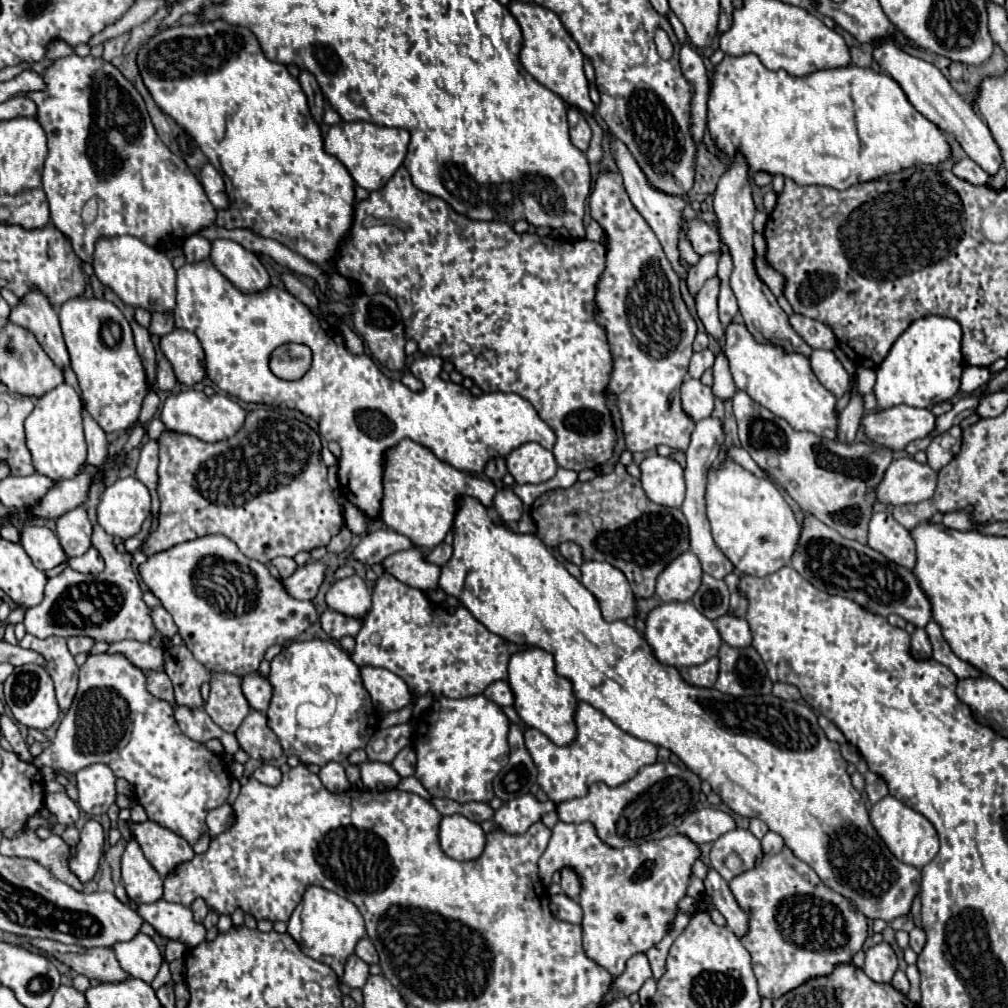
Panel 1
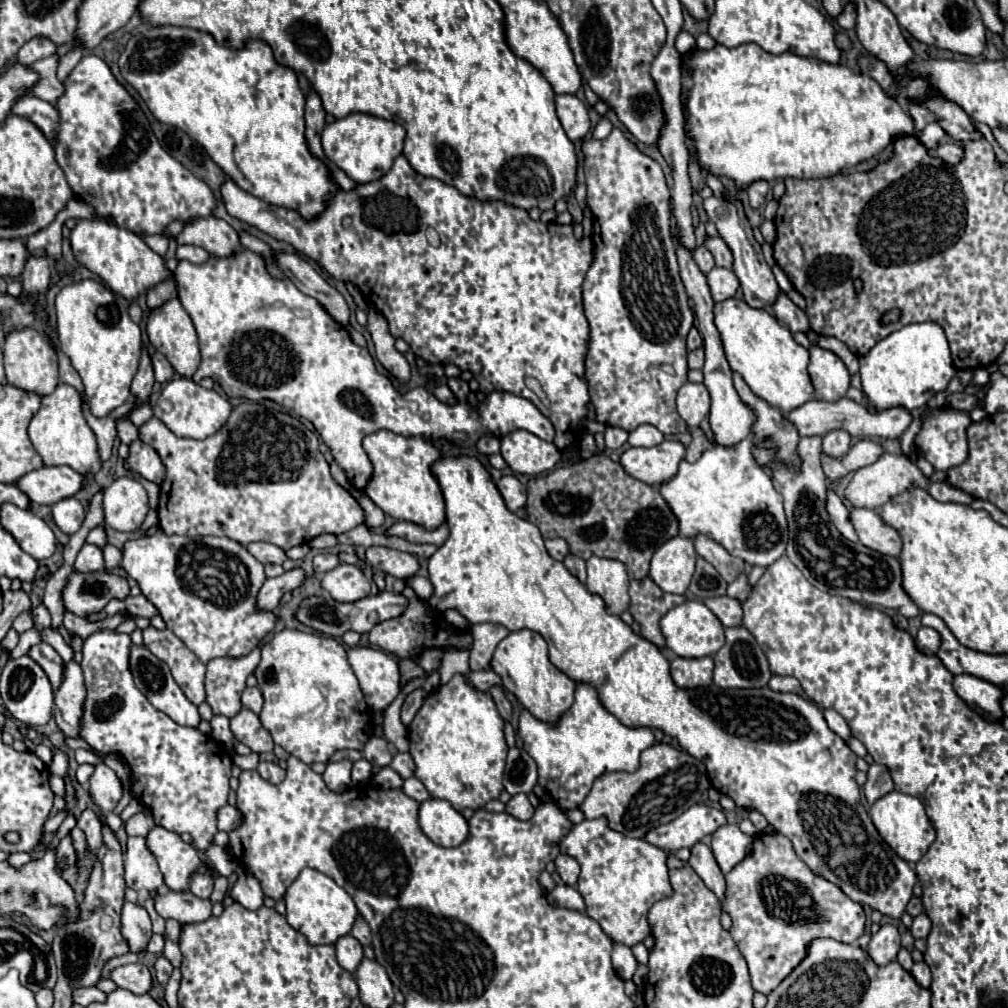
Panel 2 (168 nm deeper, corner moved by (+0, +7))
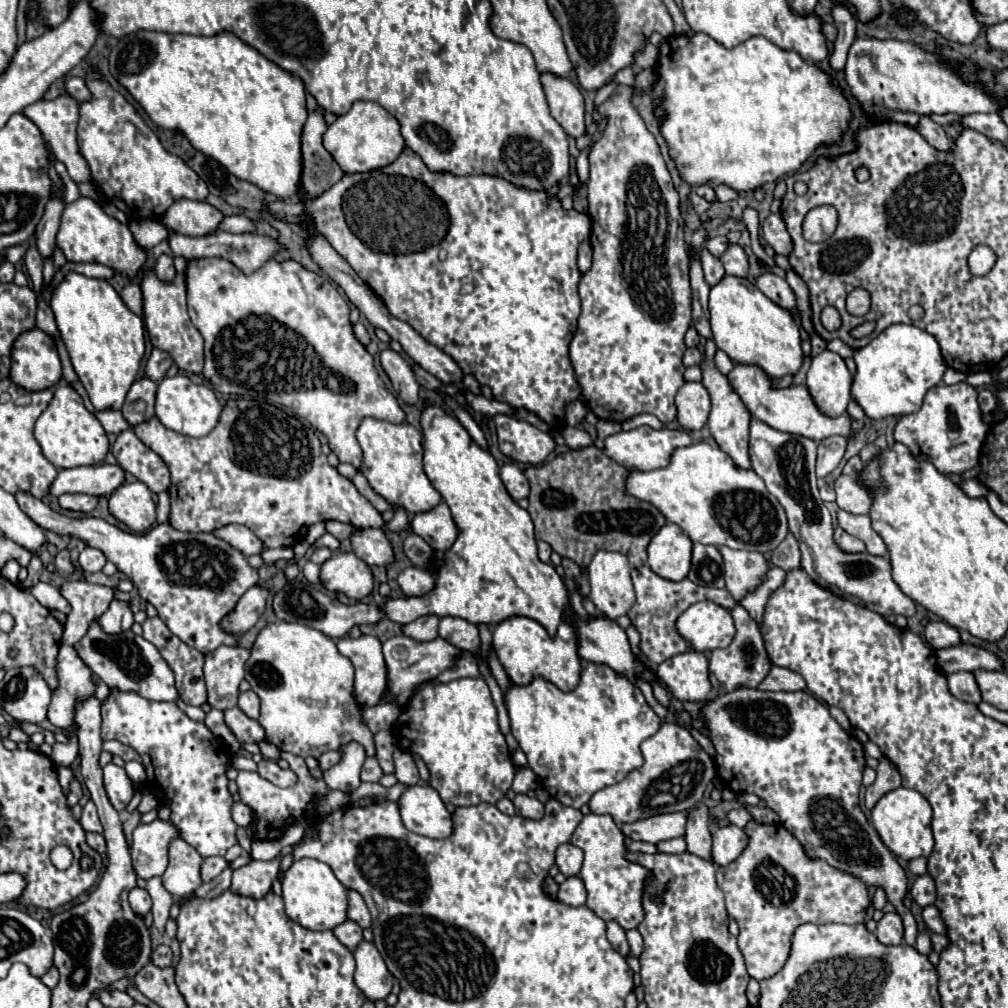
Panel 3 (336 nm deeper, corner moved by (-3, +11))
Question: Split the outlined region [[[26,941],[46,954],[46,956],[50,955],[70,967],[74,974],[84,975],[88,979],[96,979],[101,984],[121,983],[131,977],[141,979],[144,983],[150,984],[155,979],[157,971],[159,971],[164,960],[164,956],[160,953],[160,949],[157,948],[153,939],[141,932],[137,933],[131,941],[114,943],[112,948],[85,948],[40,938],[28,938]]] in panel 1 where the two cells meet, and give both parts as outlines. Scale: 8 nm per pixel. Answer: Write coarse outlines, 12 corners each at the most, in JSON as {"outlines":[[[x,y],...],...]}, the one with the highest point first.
{"outlines":[[[141,932],[112,948],[121,968],[148,984],[164,960]],[[40,938],[26,941],[74,974],[101,984],[131,978],[113,948],[85,948]]]}

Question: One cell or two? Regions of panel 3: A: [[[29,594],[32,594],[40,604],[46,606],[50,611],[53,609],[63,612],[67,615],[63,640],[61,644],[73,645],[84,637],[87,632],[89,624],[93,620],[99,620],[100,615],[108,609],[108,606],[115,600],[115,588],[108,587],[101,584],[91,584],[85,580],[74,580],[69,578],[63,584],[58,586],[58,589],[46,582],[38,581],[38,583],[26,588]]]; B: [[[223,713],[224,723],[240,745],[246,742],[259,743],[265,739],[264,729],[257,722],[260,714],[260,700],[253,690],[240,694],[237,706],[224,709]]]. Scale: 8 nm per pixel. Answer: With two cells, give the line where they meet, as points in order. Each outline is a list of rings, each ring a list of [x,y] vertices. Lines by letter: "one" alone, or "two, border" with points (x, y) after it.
A: two, border (58, 589), (59, 593), (69, 604), (70, 611), (67, 615)
B: two, border (237, 706), (245, 715), (256, 720)

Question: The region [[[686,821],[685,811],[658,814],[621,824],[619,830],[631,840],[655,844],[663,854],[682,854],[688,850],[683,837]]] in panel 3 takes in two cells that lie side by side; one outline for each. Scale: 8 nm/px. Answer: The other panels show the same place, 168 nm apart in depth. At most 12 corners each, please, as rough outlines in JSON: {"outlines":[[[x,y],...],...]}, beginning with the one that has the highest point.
{"outlines":[[[687,813],[621,824],[624,837],[657,844],[684,835]],[[683,836],[662,840],[655,846],[663,854],[688,850]]]}

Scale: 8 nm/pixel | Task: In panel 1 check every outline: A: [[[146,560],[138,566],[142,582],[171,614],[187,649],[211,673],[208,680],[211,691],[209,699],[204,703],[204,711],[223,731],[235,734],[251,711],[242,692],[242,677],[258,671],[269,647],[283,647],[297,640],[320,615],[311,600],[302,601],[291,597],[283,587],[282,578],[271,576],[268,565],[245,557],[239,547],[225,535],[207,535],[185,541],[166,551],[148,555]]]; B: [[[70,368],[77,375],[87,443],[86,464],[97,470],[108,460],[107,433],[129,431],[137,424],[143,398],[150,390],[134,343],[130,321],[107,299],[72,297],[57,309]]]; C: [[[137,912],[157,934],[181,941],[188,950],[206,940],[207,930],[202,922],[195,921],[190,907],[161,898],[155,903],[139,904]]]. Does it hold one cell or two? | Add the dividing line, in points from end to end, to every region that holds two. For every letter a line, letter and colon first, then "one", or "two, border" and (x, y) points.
A: two, border (211, 674), (213, 672), (226, 671), (233, 672), (241, 678)
B: two, border (82, 400), (85, 401), (85, 408), (90, 416), (106, 433)
C: one

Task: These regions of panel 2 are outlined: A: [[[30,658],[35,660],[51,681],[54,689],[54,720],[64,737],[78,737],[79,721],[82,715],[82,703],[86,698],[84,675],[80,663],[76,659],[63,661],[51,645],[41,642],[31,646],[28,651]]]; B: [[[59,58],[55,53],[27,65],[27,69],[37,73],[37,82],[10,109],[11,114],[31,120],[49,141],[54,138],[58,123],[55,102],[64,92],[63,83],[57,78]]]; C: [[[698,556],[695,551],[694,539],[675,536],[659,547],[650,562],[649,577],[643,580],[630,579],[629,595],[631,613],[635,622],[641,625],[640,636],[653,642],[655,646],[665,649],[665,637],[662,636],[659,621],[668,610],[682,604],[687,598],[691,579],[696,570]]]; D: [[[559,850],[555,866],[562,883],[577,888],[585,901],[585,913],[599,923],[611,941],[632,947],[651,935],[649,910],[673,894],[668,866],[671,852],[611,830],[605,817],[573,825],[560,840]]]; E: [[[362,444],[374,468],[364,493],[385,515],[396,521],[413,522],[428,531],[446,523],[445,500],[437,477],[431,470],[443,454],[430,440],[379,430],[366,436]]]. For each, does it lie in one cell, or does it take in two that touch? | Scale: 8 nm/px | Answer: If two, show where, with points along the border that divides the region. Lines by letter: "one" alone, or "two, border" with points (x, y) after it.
A: two, border (63, 661), (61, 664), (61, 681), (55, 689)
B: two, border (28, 93), (45, 99), (54, 105)
C: two, border (649, 577), (664, 591), (686, 595)
D: two, border (560, 853), (570, 855), (578, 864), (579, 872), (575, 886)
E: one

